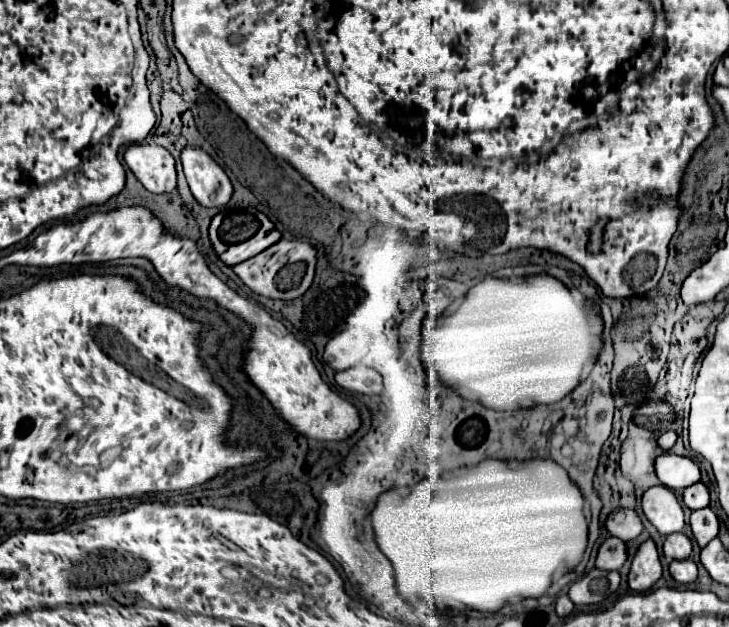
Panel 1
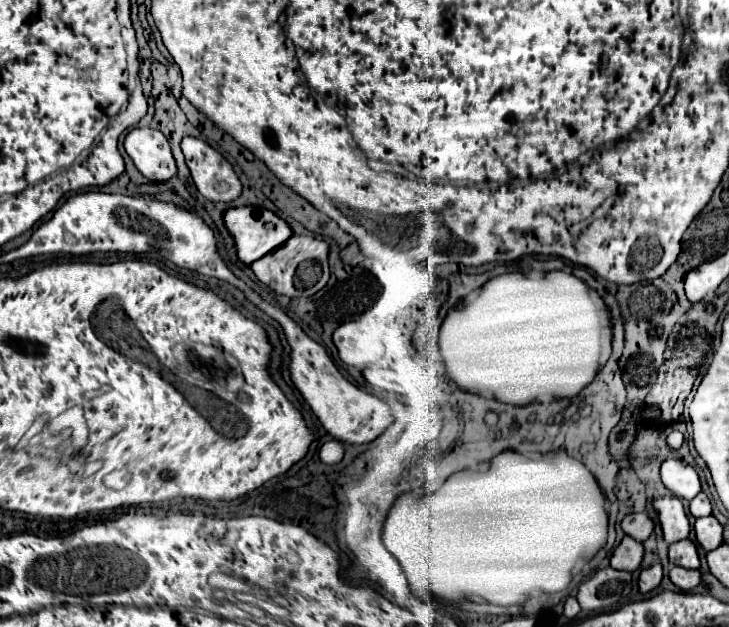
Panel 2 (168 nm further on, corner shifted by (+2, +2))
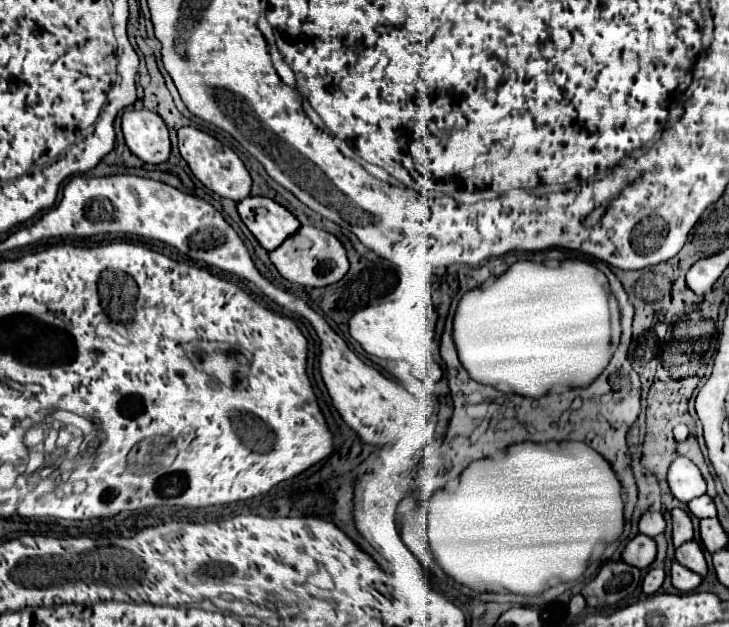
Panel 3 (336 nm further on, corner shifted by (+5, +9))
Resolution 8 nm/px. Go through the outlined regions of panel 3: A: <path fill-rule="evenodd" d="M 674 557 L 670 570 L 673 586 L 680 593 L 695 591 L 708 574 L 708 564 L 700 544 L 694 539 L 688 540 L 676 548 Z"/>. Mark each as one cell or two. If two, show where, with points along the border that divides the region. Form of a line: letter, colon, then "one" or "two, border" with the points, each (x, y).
A: two, border (675, 561), (692, 569), (702, 577)

